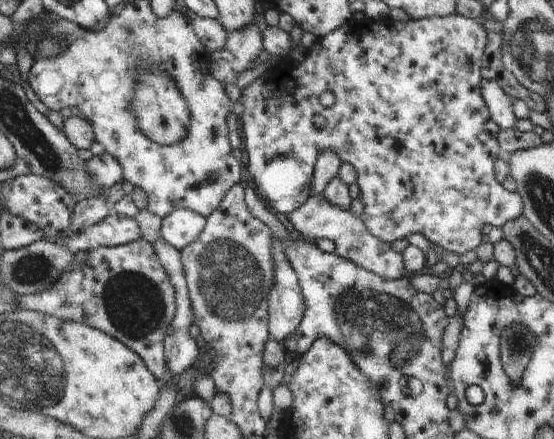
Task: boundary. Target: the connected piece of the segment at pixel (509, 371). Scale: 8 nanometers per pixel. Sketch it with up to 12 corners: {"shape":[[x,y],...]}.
{"shape":[[511,323],[499,335],[500,365],[521,386],[537,335]]}

